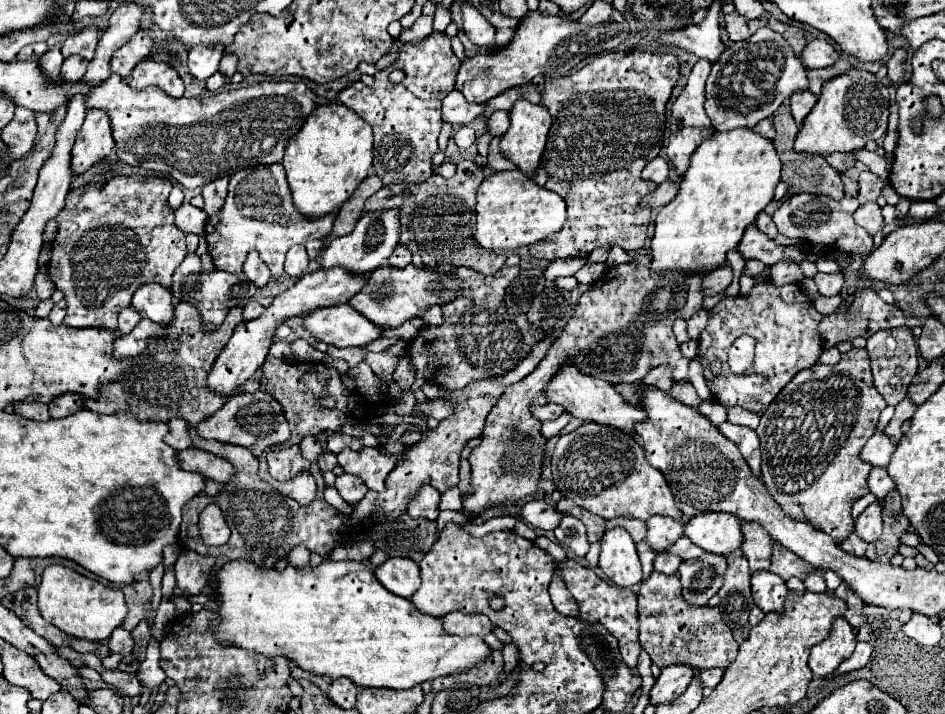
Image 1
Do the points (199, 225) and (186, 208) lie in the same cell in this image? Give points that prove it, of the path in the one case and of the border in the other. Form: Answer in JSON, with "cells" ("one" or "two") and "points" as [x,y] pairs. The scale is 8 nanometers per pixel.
{"cells":"one","points":[[194,213]]}

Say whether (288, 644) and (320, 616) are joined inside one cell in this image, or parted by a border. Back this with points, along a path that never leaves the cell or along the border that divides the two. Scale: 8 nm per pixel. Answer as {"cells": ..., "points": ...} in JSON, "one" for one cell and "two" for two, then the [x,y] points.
{"cells":"one","points":[[303,627]]}

